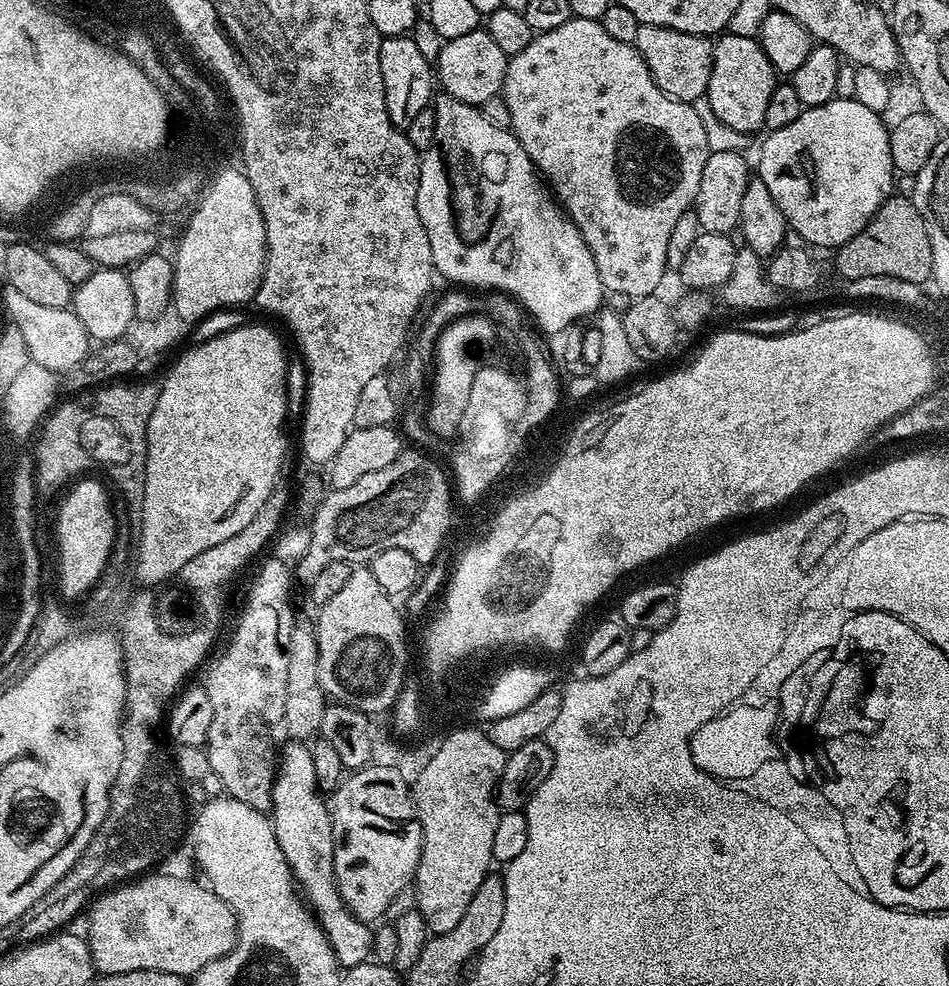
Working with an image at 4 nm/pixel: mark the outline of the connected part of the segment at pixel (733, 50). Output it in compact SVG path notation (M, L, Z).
M728 32L713 43L706 99L717 118L730 130L749 134L761 131L764 128L766 106L770 106L770 94L774 94L777 83L778 73L770 58L766 58L757 37L739 37Z

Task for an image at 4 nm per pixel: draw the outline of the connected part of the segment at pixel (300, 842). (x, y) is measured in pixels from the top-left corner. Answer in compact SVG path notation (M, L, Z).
M289 739L288 745L281 747L278 752L276 765L276 782L272 786L272 811L270 819L272 829L276 831L278 846L282 850L284 860L290 866L292 879L296 881L303 899L317 922L322 926L326 938L336 955L336 962L341 969L347 970L365 963L372 952L372 932L367 923L359 920L346 906L342 894L334 878L334 830L332 829L332 814L330 804L322 795L320 785L316 782L316 767L311 757L312 749L307 743Z

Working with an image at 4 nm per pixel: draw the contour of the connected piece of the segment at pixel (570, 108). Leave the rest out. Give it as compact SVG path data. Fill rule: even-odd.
M577 16L562 22L562 26L554 26L554 30L535 33L526 50L518 50L518 54L511 56L502 95L510 109L510 131L518 138L522 150L526 150L536 171L554 193L555 199L578 226L586 246L590 246L590 254L594 254L594 266L598 266L598 278L605 289L609 293L617 292L620 296L628 296L627 298L653 295L657 291L656 287L663 282L664 272L668 268L666 246L670 242L670 233L674 231L678 218L682 218L682 214L695 205L698 186L702 182L702 166L706 166L709 153L706 126L702 126L702 118L698 118L695 107L670 98L656 85L642 54L638 54L635 43L618 41L606 32L599 20Z

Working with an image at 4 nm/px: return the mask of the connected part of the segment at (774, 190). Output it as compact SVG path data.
M833 98L830 102L826 102L822 106L814 106L813 108L804 108L798 118L794 118L794 122L790 122L790 126L785 128L774 128L767 133L768 137L764 140L764 145L760 148L760 172L758 178L762 182L766 182L766 187L770 189L770 195L773 196L774 202L778 202L778 210L782 210L782 214L788 220L788 227L793 233L797 232L805 245L813 244L816 248L829 248L835 250L844 247L846 242L850 242L850 238L854 238L854 234L858 234L858 230L862 230L866 226L866 222L870 222L870 218L882 206L882 202L893 195L892 176L894 177L894 169L892 159L890 158L890 142L888 141L889 129L884 128L881 113L869 110L867 106L862 106L862 102L857 100L837 100Z

